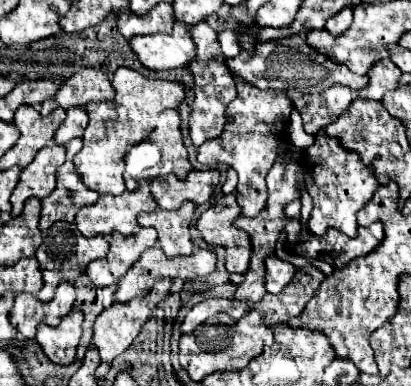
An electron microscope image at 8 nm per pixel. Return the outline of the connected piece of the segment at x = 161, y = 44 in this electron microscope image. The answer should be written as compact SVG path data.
M174 23L172 33L134 37L130 45L142 65L156 71L188 67L196 57L196 43L190 37L190 27L184 27L184 23Z

